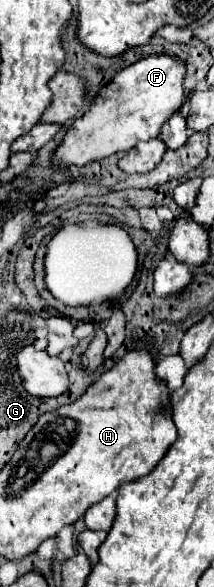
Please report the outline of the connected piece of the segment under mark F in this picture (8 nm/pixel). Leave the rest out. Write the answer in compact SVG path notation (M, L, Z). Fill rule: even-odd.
M149 55L119 71L113 81L101 89L93 107L83 117L73 121L61 147L55 151L55 161L61 167L85 165L119 151L129 151L139 141L157 137L161 125L173 113L177 113L177 109L185 101L185 93L181 87L183 75L183 61L171 55Z

